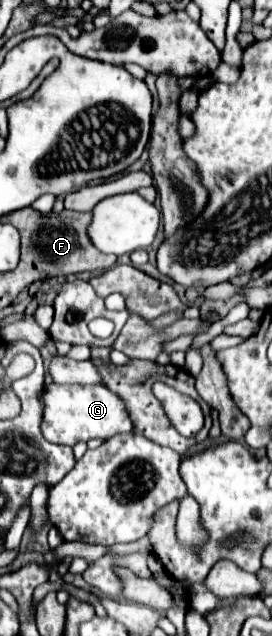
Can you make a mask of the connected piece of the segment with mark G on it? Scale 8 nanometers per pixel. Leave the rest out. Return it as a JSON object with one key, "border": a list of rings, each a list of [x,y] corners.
{"border":[[[52,383],[42,393],[44,399],[44,421],[42,421],[42,433],[50,443],[62,443],[68,447],[74,447],[80,441],[88,439],[110,439],[116,433],[132,433],[134,423],[130,419],[130,413],[124,405],[124,401],[112,393],[106,385],[56,385]]]}

